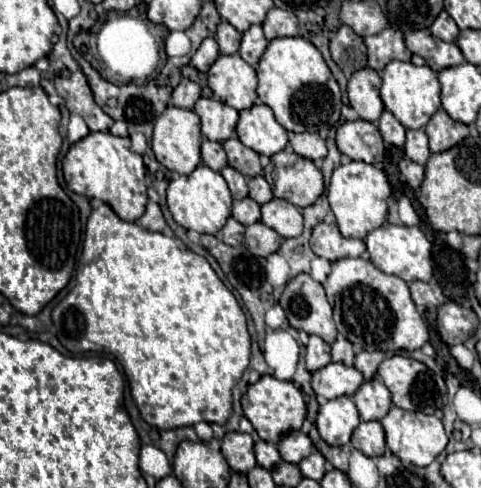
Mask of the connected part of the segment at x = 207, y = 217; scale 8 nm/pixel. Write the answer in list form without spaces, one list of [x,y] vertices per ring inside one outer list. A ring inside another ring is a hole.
[[[200,164],[192,174],[178,176],[168,186],[168,208],[174,220],[186,230],[196,230],[200,234],[214,234],[222,230],[230,212],[232,212],[232,196],[226,180],[220,172],[214,172],[206,164]]]

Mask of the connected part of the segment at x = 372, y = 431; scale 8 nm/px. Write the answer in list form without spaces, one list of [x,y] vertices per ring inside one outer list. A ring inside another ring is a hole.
[[[360,422],[360,426],[352,434],[352,444],[370,458],[382,456],[386,450],[382,424],[380,422]]]

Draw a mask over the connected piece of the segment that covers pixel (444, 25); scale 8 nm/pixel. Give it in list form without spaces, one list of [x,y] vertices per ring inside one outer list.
[[[440,12],[438,14],[438,18],[434,20],[434,24],[430,26],[430,30],[432,30],[432,34],[436,36],[436,38],[440,38],[440,40],[444,40],[444,42],[456,42],[456,38],[458,38],[458,26],[456,26],[456,22],[450,18],[450,14],[448,12]]]

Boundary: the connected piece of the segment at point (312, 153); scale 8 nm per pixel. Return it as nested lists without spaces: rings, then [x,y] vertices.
[[[302,132],[302,134],[290,134],[290,144],[296,154],[306,156],[310,160],[320,160],[326,156],[326,140],[322,140],[314,132]]]

